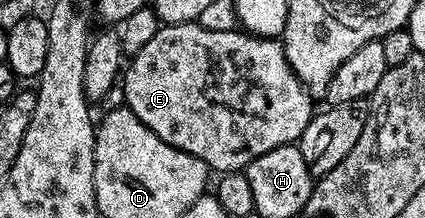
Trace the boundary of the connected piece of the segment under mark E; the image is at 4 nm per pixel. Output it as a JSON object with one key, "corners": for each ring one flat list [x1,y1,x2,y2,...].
{"corners":[[200,23,186,25,161,24,157,28,154,39,150,39,150,43,146,43,146,47,142,47,142,51,131,54,130,60,123,70,123,104,134,115,138,115,140,122,146,127,150,127,150,131,154,131,154,135,158,135,158,139,162,139,170,147,180,149,183,153,189,153,198,159,202,159,208,164,209,170,216,172,217,169,217,174,238,173,247,170,249,163,254,159,258,159,258,155,266,155,266,151,274,151,274,147,299,142,306,125,310,123,314,116,314,108,312,109,314,99,308,94,308,90,304,88,304,85,298,79,298,75,294,75,294,71,286,59,284,46,277,38,253,37,247,31,235,33,232,29,203,29,202,26,203,24]]}

